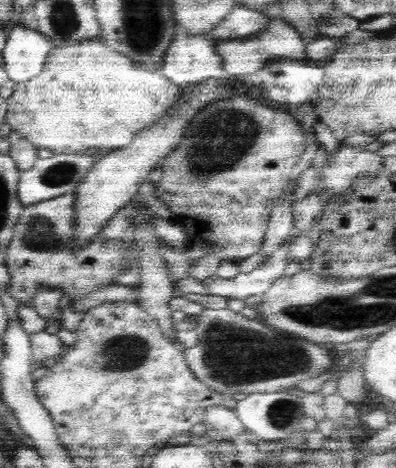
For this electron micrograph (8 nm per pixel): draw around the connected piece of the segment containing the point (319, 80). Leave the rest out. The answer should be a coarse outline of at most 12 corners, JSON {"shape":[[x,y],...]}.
{"shape":[[271,60],[251,80],[275,103],[309,101],[323,67]]}

